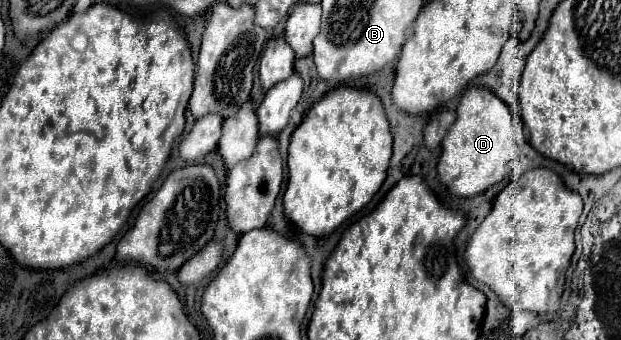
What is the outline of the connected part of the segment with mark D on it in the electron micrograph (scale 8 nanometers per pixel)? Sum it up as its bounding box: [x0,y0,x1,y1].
[437,86,519,198]

